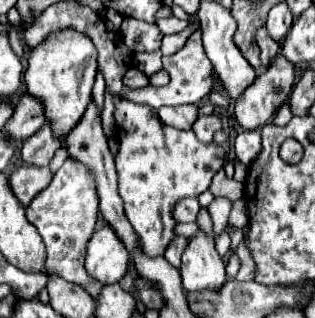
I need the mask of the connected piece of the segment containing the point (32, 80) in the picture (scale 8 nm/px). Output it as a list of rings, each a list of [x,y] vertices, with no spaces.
[[[66,28],[66,32],[54,32],[46,44],[38,44],[38,48],[30,50],[28,68],[24,72],[26,88],[32,96],[40,98],[46,106],[46,122],[50,122],[54,136],[66,148],[66,134],[78,124],[92,96],[94,76],[96,76],[96,52],[94,44],[90,44],[88,36],[82,32],[74,32]]]

